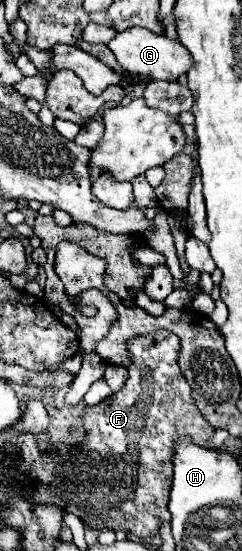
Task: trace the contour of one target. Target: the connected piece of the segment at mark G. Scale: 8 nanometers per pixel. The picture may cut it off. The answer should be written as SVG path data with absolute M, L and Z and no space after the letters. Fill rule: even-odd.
M127 28L119 32L109 42L109 48L125 72L131 72L137 76L151 76L151 80L177 80L191 66L191 56L179 40L171 40L147 28Z

